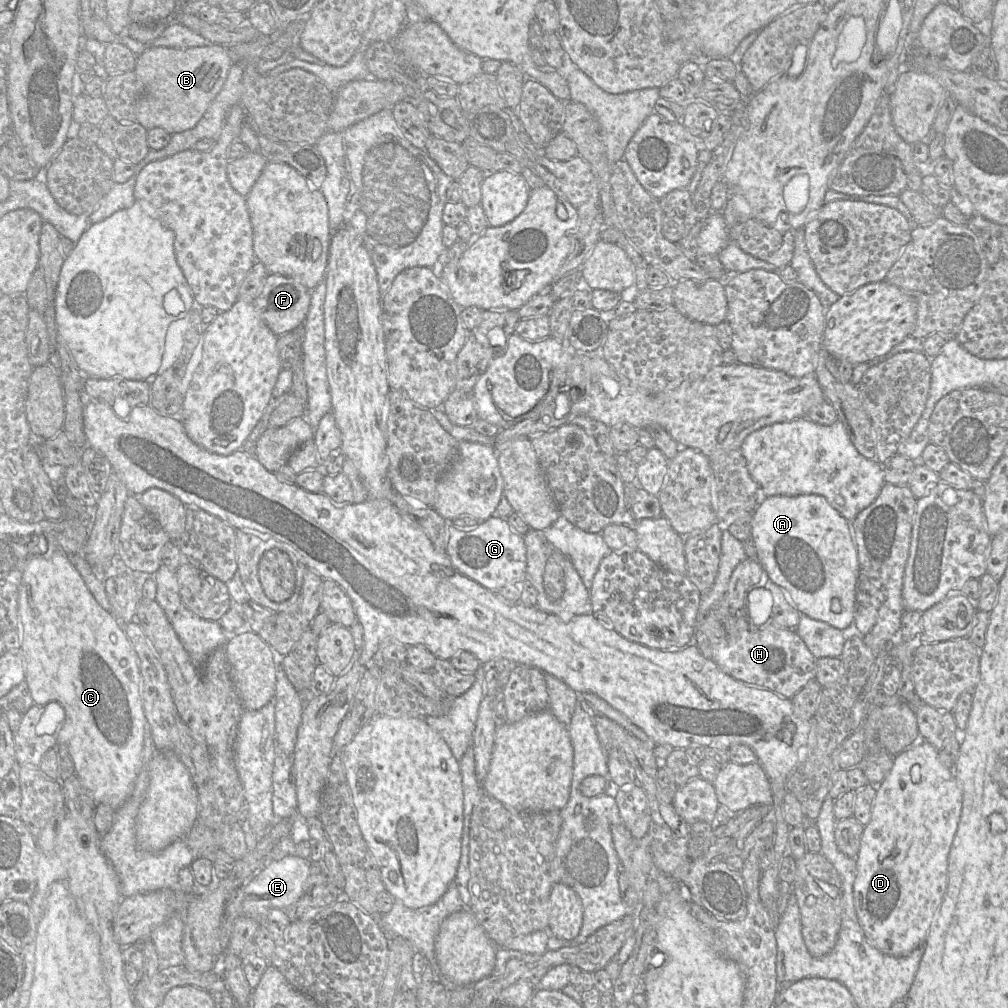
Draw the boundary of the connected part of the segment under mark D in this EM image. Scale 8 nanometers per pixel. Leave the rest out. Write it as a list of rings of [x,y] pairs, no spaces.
[[[924,740],[896,755],[892,768],[875,787],[871,818],[864,826],[856,856],[854,906],[868,941],[884,954],[902,957],[925,943],[943,902],[948,885],[948,858],[961,816],[963,792],[953,770],[940,762],[938,750]]]

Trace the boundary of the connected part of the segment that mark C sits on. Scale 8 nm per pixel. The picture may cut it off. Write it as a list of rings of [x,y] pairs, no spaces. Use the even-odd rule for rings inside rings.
[[[56,549],[50,556],[31,559],[24,568],[18,593],[18,615],[21,624],[21,645],[19,652],[25,663],[25,681],[35,705],[46,706],[56,702],[64,710],[65,718],[58,730],[58,743],[64,745],[74,763],[75,774],[82,786],[92,795],[96,805],[105,804],[117,811],[130,795],[135,780],[143,768],[143,745],[148,722],[146,720],[142,696],[142,678],[137,653],[127,638],[123,624],[109,611],[103,609],[87,588],[83,578],[72,565],[69,556]]]

